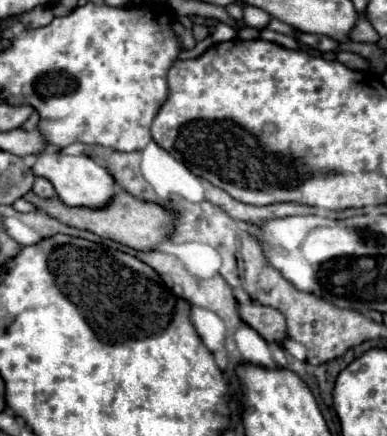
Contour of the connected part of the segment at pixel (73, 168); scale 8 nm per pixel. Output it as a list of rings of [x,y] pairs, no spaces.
[[[39,153],[37,163],[33,165],[33,173],[45,177],[53,183],[59,199],[69,207],[87,207],[87,209],[101,209],[111,203],[117,193],[117,183],[113,175],[95,159],[87,155],[61,155],[61,153]]]

